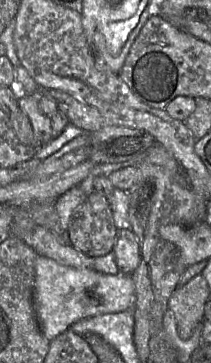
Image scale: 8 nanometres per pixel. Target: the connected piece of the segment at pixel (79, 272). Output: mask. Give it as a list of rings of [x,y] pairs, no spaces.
[[[37,255],[34,263],[35,282],[33,304],[42,334],[51,341],[75,321],[106,313],[122,312],[136,305],[132,275],[119,272],[105,274],[94,269],[65,266],[53,259]]]

